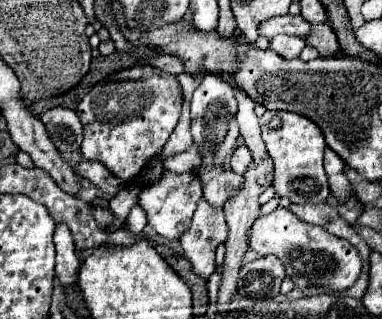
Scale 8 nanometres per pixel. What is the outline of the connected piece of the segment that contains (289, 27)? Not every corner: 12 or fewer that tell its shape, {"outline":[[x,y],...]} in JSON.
{"outline":[[277,16],[261,24],[261,36],[307,38],[313,24],[303,16]]}

